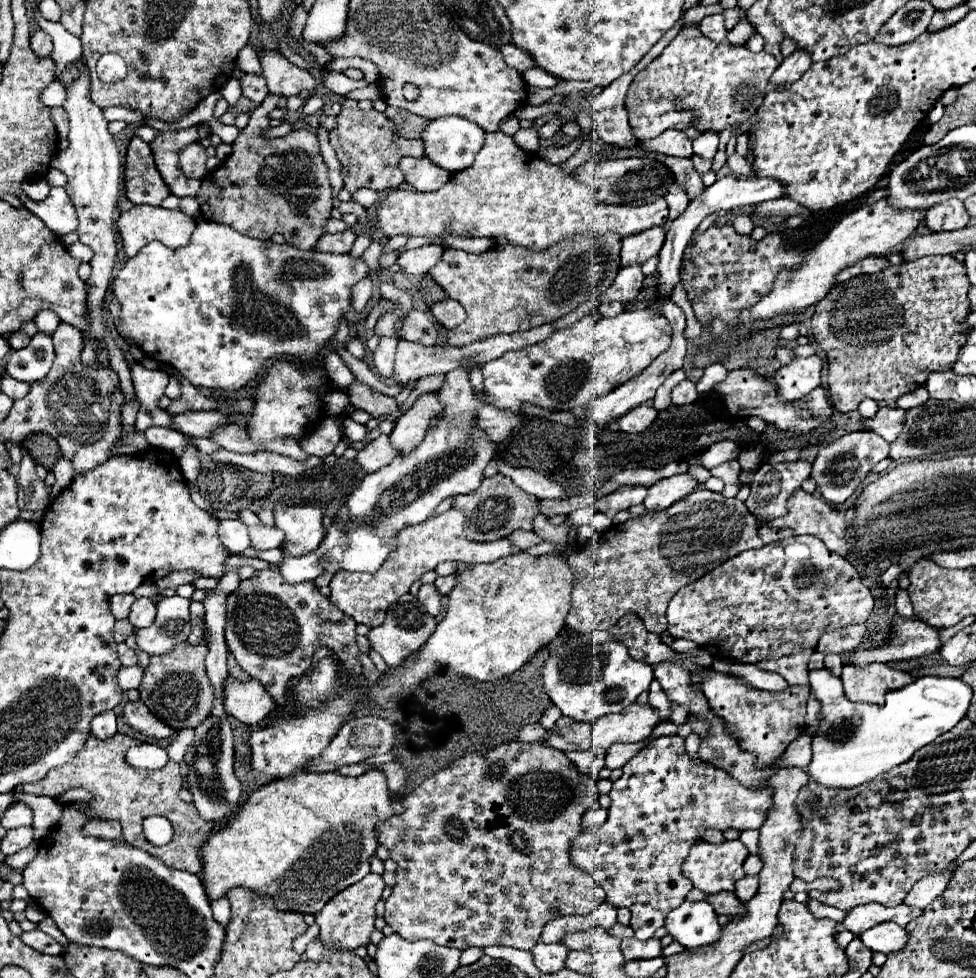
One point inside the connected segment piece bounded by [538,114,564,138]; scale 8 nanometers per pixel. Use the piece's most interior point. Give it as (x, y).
(553, 126)

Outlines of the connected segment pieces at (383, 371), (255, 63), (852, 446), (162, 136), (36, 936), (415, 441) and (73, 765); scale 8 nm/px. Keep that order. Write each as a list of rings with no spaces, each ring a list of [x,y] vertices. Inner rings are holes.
[[[380,338],[380,346],[374,352],[374,368],[386,380],[390,380],[394,374],[394,352],[396,352],[396,340]]]
[[[246,45],[240,50],[236,59],[236,65],[245,73],[262,73],[259,57],[250,45]]]
[[[848,432],[842,438],[828,442],[828,444],[820,444],[818,456],[812,464],[812,472],[810,478],[816,482],[816,488],[820,490],[822,498],[830,504],[842,504],[846,502],[854,490],[862,484],[862,480],[866,478],[866,474],[884,458],[888,458],[888,442],[884,442],[880,436],[876,436],[874,432]]]
[[[186,128],[186,130],[158,130],[156,138],[150,142],[158,172],[162,174],[164,182],[168,184],[170,192],[178,198],[182,196],[196,196],[200,188],[200,180],[190,180],[182,174],[180,168],[180,152],[198,140],[198,128]]]
[[[32,930],[32,932],[24,932],[22,934],[22,942],[28,944],[30,948],[42,952],[42,954],[60,954],[62,946],[48,934],[44,934],[42,930]]]
[[[422,394],[414,406],[396,422],[392,434],[390,434],[390,446],[398,452],[398,456],[408,456],[418,448],[418,444],[424,440],[430,418],[440,412],[440,406],[436,404],[436,396]]]
[[[94,734],[88,736],[82,750],[64,766],[58,766],[46,774],[40,782],[34,784],[20,784],[14,788],[14,794],[34,794],[34,796],[50,796],[54,800],[60,800],[60,796],[70,788],[84,788],[92,794],[90,800],[82,802],[86,808],[88,820],[116,820],[122,824],[124,840],[130,846],[136,846],[150,856],[156,856],[162,864],[172,866],[176,870],[186,870],[192,874],[198,874],[202,870],[202,846],[206,844],[208,836],[214,830],[212,822],[206,822],[200,818],[192,802],[182,802],[178,798],[178,792],[182,788],[182,776],[176,762],[168,762],[160,770],[148,770],[148,768],[134,768],[126,762],[126,752],[132,746],[142,744],[138,738],[132,738],[128,734],[114,734],[110,738],[96,738]],[[146,816],[164,816],[170,820],[174,828],[174,838],[166,846],[154,846],[150,844],[142,834],[142,820]]]

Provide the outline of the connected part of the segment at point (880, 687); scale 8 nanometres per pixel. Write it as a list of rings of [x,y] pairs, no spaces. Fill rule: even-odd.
[[[882,662],[868,666],[844,664],[840,678],[844,682],[844,694],[848,696],[848,700],[872,704],[882,704],[886,690],[902,688],[906,682],[910,684],[914,680],[910,674],[894,670]]]

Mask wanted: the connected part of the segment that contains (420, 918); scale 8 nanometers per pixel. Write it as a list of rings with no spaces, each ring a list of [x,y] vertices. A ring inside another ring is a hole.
[[[508,742],[500,744],[482,752],[470,752],[468,756],[460,756],[456,762],[446,766],[444,770],[436,772],[434,778],[426,778],[414,792],[410,792],[404,800],[404,814],[392,816],[386,822],[380,822],[376,826],[378,830],[378,842],[384,844],[390,850],[390,858],[398,864],[396,870],[396,886],[392,888],[392,894],[386,900],[386,912],[384,920],[388,926],[394,928],[396,934],[400,934],[406,940],[420,940],[430,938],[436,944],[452,946],[466,950],[470,946],[510,946],[520,950],[532,950],[540,938],[540,932],[548,920],[554,920],[558,916],[568,914],[590,914],[594,912],[606,898],[606,892],[594,882],[592,876],[586,872],[580,872],[570,864],[570,842],[582,832],[580,816],[586,808],[598,806],[598,788],[596,782],[590,776],[584,776],[576,770],[576,766],[566,758],[564,752],[546,746],[546,744],[524,744],[524,742]]]

